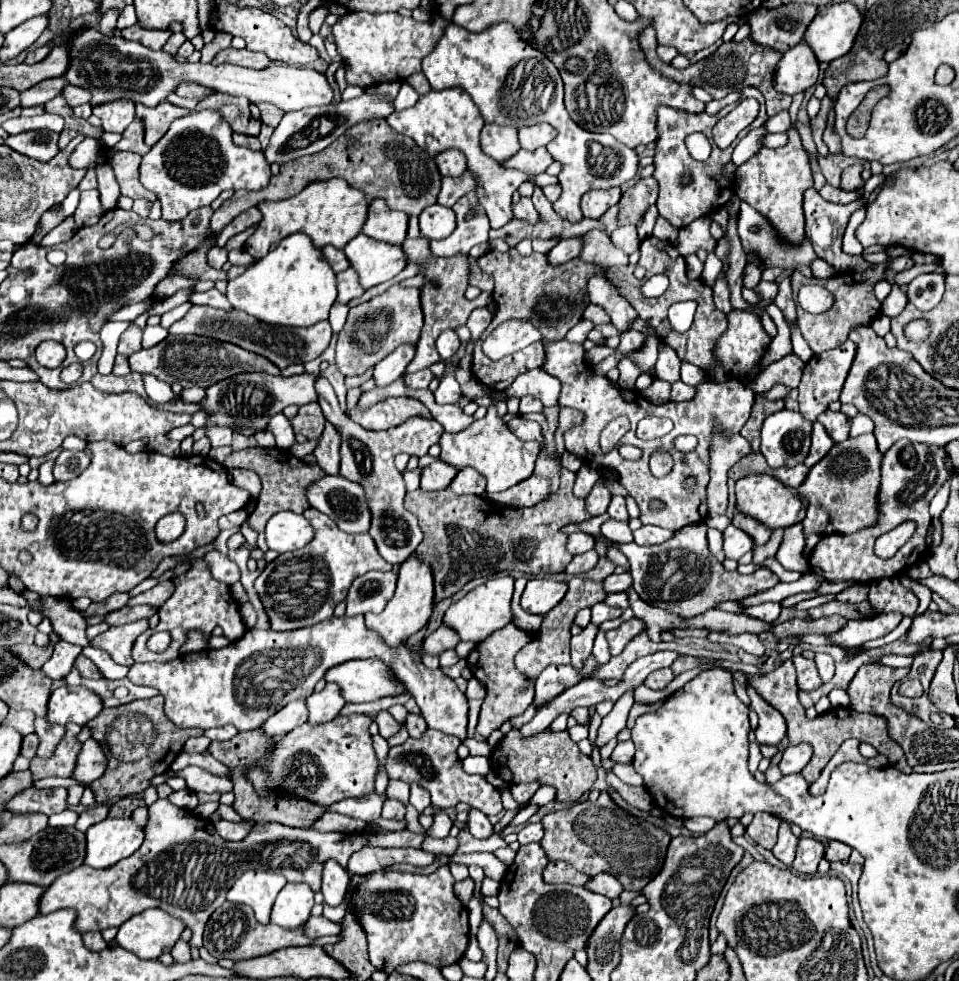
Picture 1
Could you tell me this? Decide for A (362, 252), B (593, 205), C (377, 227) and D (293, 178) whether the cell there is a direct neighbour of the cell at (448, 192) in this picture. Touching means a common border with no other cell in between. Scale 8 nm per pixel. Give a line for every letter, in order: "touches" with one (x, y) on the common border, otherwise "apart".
A: apart
B: apart
C: apart
D: touches (439, 190)

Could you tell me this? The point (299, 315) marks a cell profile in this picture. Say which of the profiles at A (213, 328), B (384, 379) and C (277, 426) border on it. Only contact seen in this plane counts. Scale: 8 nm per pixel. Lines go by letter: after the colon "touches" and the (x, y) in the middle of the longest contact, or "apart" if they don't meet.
A: touches (275, 324)
B: apart
C: apart

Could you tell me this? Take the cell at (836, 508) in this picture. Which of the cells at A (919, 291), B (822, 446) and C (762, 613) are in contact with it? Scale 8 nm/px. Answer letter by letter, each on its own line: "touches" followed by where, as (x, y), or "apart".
A: apart
B: touches (823, 456)
C: apart

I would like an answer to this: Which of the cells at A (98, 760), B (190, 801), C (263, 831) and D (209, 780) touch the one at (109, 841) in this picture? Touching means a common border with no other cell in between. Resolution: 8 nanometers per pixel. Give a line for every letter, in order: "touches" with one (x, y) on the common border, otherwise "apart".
A: apart
B: apart
C: touches (120, 859)
D: apart

